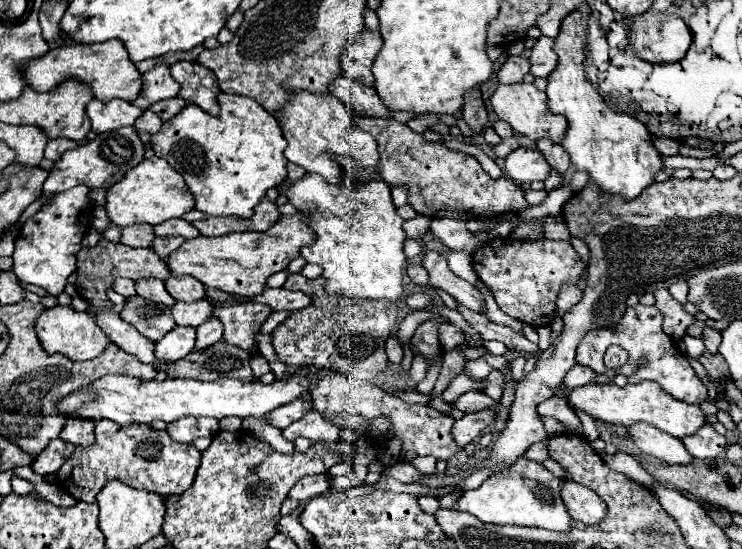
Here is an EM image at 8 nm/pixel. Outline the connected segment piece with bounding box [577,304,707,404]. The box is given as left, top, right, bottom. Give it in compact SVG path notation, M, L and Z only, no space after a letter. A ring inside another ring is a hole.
M637 304L635 308L627 308L623 318L617 324L611 327L597 328L593 332L585 334L585 338L581 340L581 344L577 348L577 362L581 366L589 366L597 374L605 374L609 378L613 378L617 374L623 374L623 376L629 378L629 382L655 380L673 398L689 402L689 404L705 402L707 400L707 388L703 386L703 382L699 380L699 376L695 374L695 370L687 362L687 358L679 354L673 340L663 332L661 322L663 322L663 316L659 314L659 310L655 306ZM611 344L619 344L629 352L627 364L623 368L619 368L619 370L607 370L605 364L603 364L603 354L605 354L607 346L611 346ZM639 358L647 358L647 364L643 368L637 368Z

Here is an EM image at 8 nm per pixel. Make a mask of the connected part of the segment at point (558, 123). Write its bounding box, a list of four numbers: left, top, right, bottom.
[491,84,567,144]

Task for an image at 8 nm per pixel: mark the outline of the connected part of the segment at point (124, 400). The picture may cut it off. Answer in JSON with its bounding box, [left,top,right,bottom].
[57,376,309,424]

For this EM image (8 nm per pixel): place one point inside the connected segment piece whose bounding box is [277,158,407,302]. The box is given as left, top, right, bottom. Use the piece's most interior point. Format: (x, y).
(358, 242)

